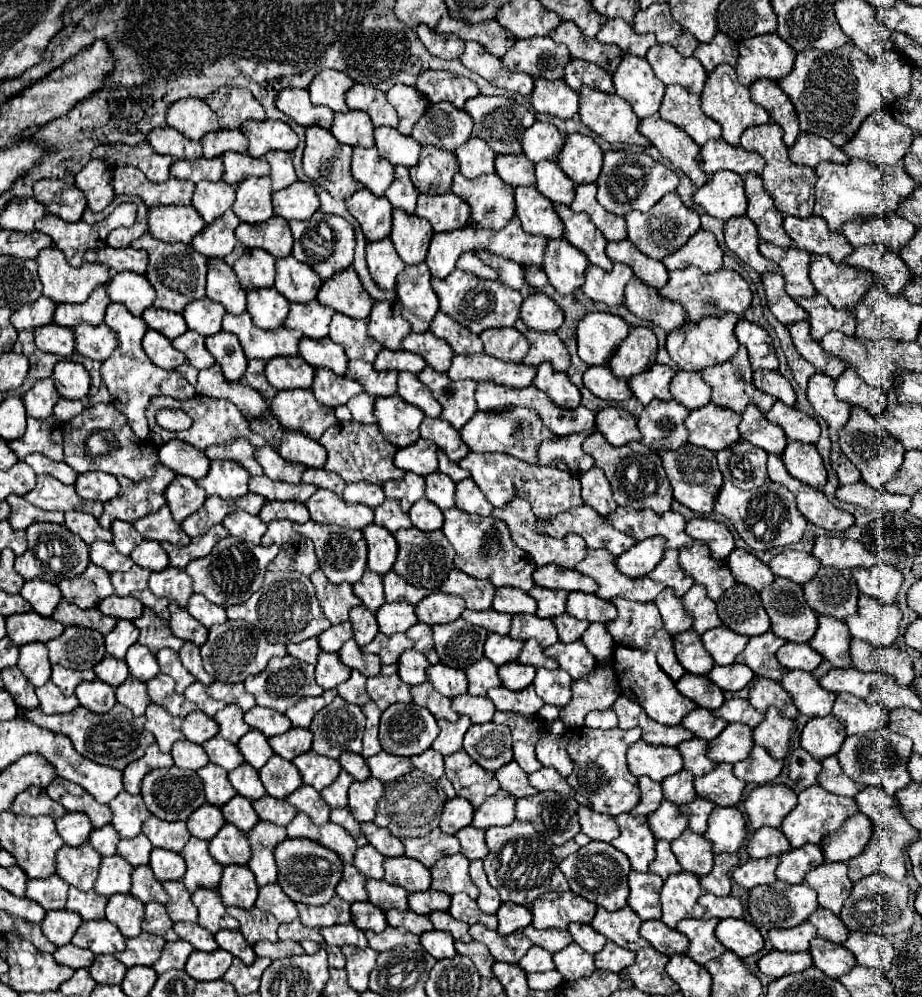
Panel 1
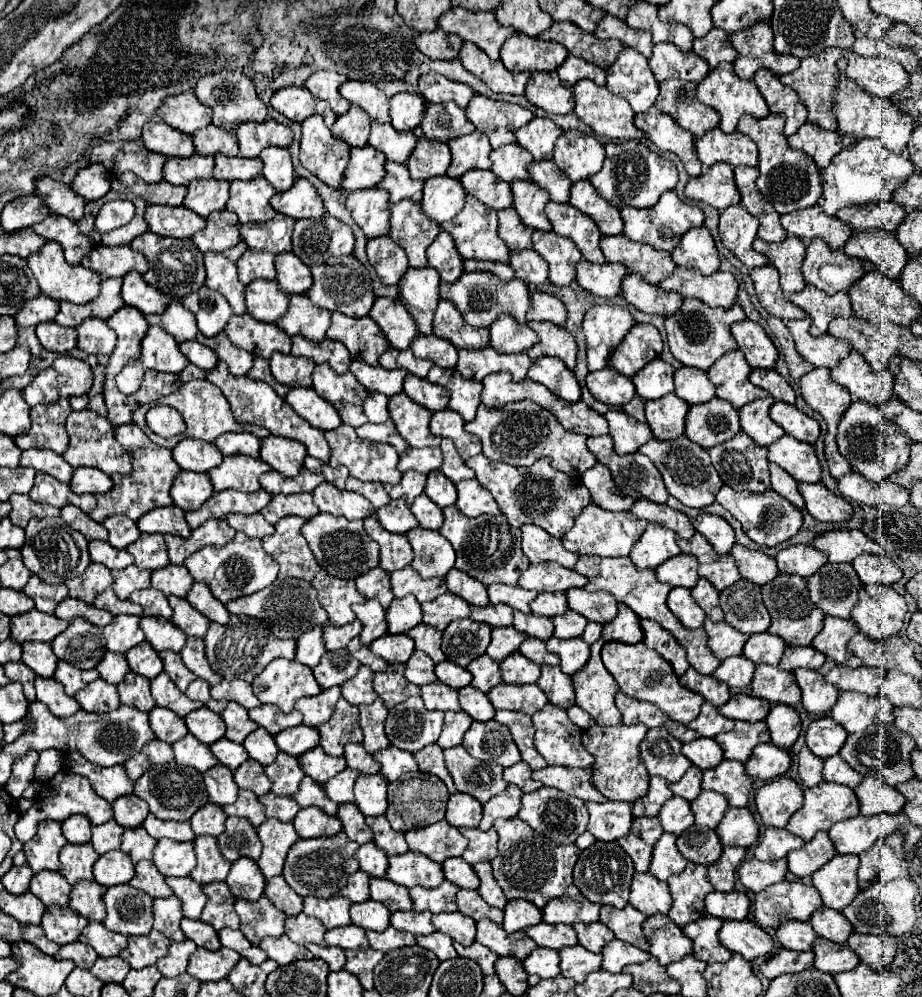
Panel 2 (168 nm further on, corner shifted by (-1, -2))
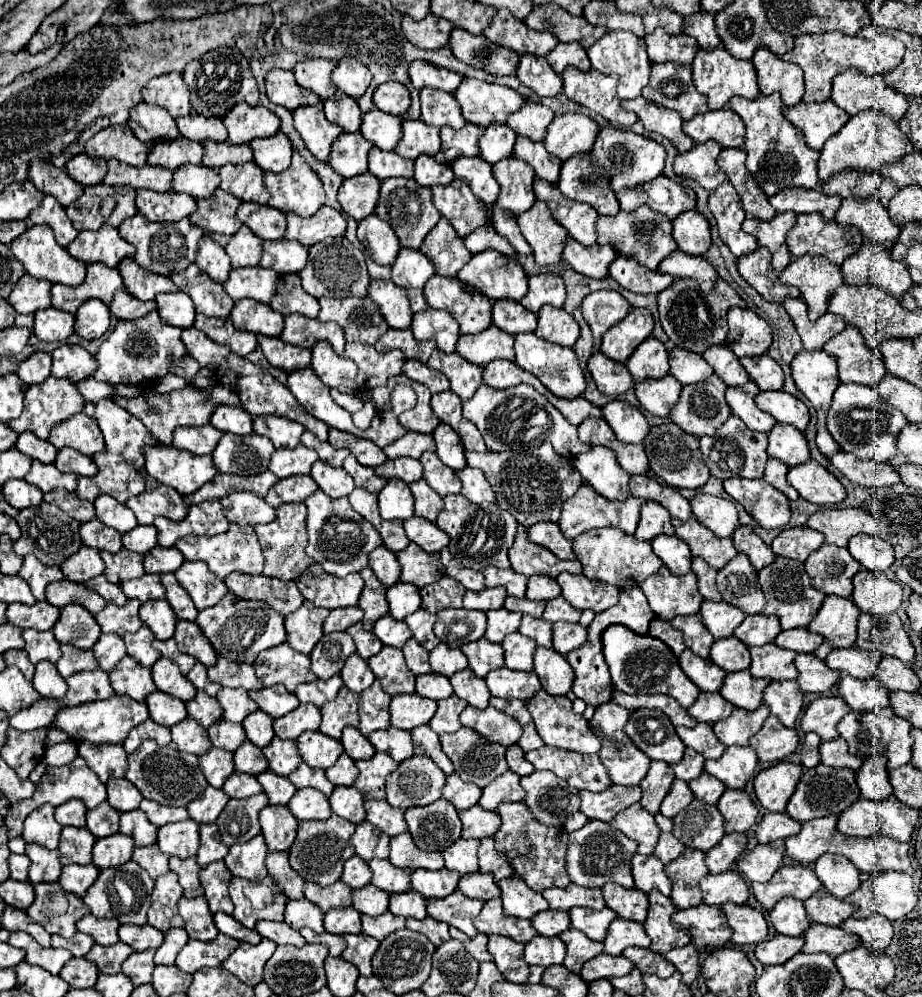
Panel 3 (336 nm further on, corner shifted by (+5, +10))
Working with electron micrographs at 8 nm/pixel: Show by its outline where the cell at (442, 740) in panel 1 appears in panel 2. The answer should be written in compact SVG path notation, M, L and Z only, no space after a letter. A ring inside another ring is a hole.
M464 710L446 712L444 714L444 728L442 728L442 734L440 734L436 744L442 750L452 748L452 746L460 746L462 744L462 736L470 728L470 724L472 724L472 718Z

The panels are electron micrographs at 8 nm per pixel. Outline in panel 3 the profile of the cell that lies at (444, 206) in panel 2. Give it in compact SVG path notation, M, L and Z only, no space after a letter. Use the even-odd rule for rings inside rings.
M418 156L414 160L414 180L420 186L450 184L454 180L454 172L450 166L436 162L432 156Z

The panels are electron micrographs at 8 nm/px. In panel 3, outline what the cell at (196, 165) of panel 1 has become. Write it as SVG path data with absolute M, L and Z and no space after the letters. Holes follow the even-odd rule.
M180 136L176 140L164 140L152 144L146 164L174 170L182 164L200 164L200 160L202 160L202 144Z

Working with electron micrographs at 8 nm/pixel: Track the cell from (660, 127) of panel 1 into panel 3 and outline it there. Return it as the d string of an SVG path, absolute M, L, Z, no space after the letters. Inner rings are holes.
M638 96L634 100L622 100L622 108L638 114L638 118L646 130L666 136L678 148L678 152L686 152L694 146L692 138L682 132L682 118L678 116L678 112L656 106L654 102L646 100L644 96Z

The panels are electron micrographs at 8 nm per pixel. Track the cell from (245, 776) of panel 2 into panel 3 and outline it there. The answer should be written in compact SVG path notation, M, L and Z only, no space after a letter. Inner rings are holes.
M246 740L236 752L234 752L234 764L238 772L258 776L268 770L268 760L262 756L262 750L254 746L250 740Z

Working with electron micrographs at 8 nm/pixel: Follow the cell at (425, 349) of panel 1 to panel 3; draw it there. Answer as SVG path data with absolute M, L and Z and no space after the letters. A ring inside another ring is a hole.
M434 308L414 314L410 328L416 340L434 340L438 348L446 354L454 352L456 340L460 336L454 318L446 310L434 310Z

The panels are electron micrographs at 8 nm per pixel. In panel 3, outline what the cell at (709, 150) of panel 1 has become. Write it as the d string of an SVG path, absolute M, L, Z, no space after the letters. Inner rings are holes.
M730 108L708 110L706 114L698 114L690 122L684 122L682 130L696 144L706 140L716 140L722 148L744 146L744 122Z

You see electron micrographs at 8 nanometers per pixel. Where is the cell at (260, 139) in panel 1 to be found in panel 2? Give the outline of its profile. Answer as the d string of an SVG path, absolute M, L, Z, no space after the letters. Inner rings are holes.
M276 120L266 122L246 122L236 128L236 138L240 144L240 156L256 158L268 146L288 148L292 144L292 130Z

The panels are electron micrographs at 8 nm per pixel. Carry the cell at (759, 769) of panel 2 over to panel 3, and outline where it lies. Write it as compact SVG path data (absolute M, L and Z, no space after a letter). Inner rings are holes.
M768 716L762 730L750 738L750 746L756 750L760 762L776 762L798 748L798 734L794 728L786 728L776 716Z

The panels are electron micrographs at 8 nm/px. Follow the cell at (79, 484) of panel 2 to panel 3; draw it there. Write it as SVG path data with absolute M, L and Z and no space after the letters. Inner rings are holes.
M72 448L58 450L54 466L60 472L74 472L78 476L94 476L98 472L98 468L90 456L78 452L78 450L72 450Z

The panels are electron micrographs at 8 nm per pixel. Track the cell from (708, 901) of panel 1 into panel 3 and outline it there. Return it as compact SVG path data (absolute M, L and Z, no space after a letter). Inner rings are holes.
M726 870L720 874L708 874L706 878L702 878L700 888L704 894L704 902L716 904L716 906L720 906L724 902L742 904L750 896L746 882L742 880L742 876L736 870Z

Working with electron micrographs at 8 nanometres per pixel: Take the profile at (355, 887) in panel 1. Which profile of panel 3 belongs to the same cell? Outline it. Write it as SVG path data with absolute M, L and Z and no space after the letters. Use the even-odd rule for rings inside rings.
M352 856L350 860L346 860L344 864L344 872L342 872L342 880L350 886L350 888L362 888L366 884L370 884L372 872L368 868L368 864L360 858L360 856Z

